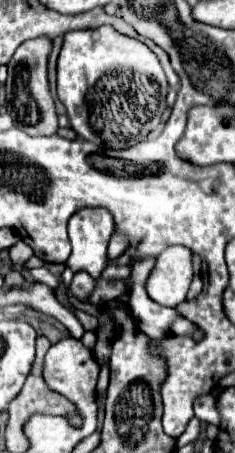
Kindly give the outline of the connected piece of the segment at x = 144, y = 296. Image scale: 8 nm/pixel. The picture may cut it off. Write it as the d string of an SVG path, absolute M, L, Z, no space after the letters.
M142 260L142 264L132 266L130 308L136 318L138 328L142 332L146 332L150 338L162 340L170 334L170 326L180 314L176 308L166 308L166 306L160 306L158 302L150 300L144 284L150 278L152 268L154 268L154 260Z

